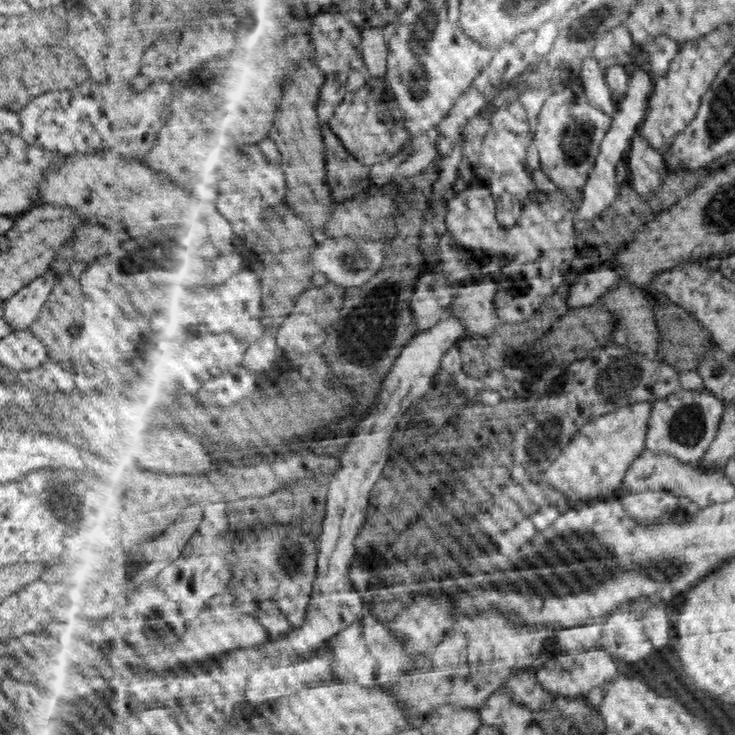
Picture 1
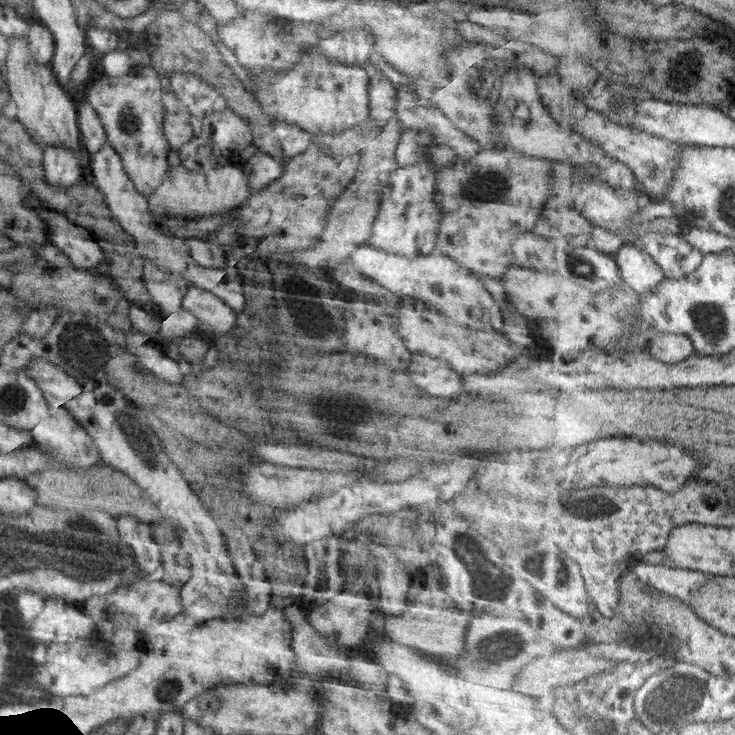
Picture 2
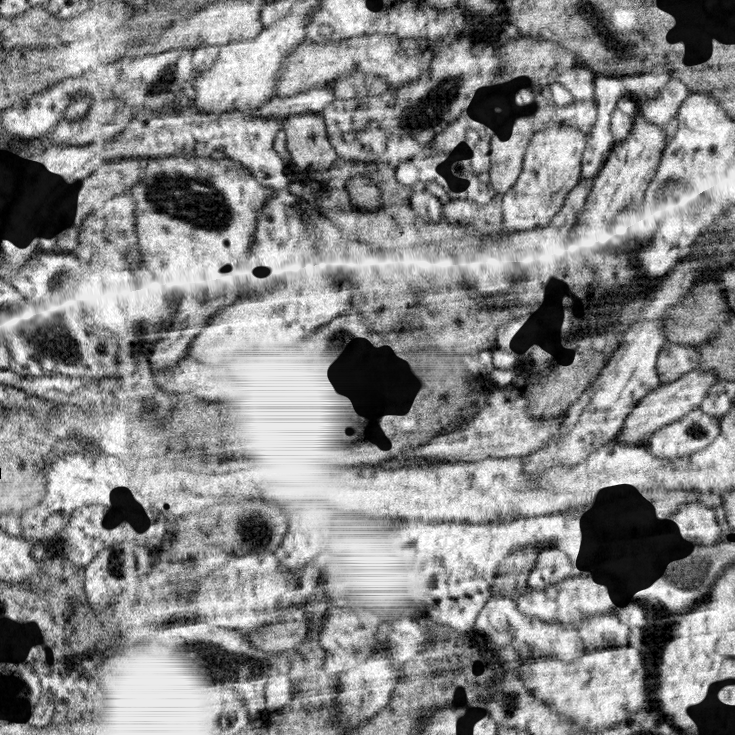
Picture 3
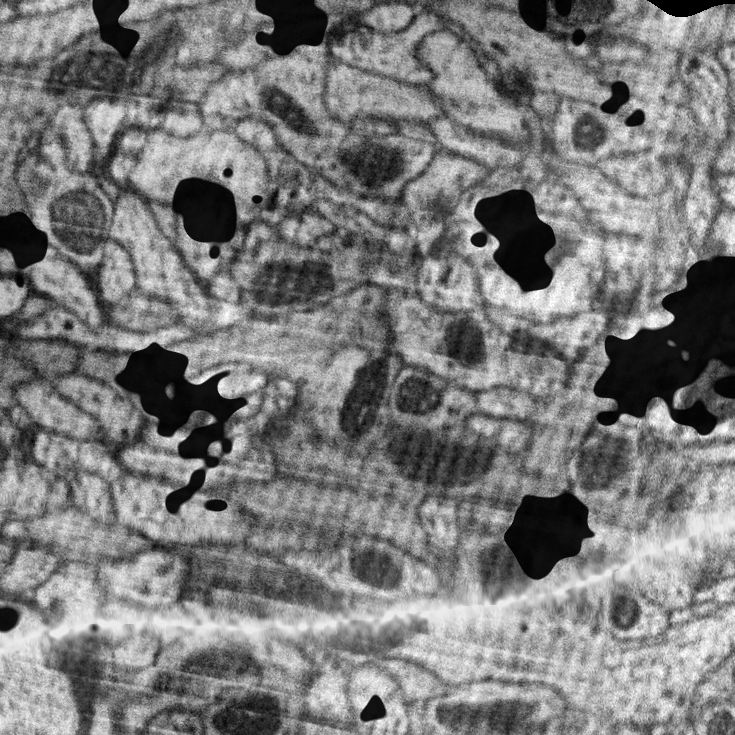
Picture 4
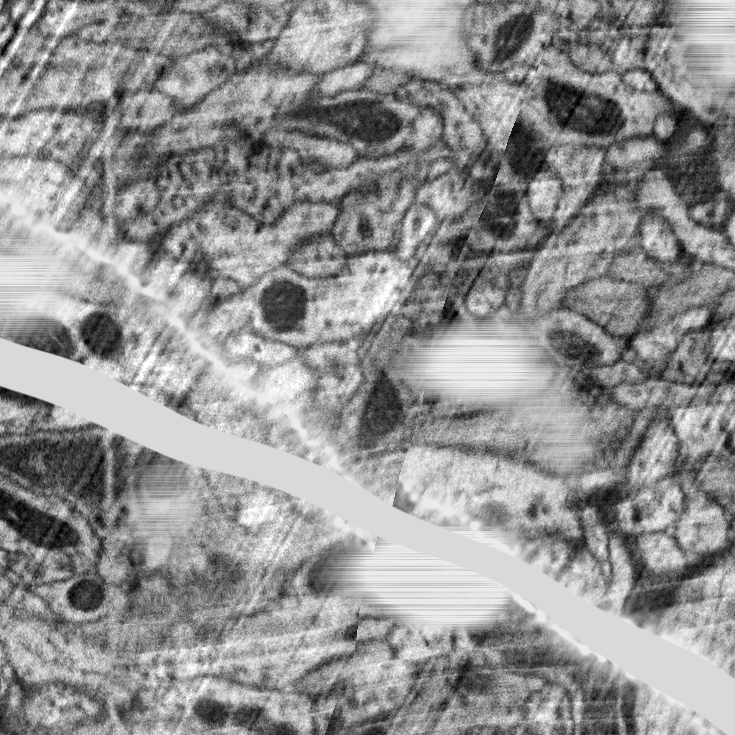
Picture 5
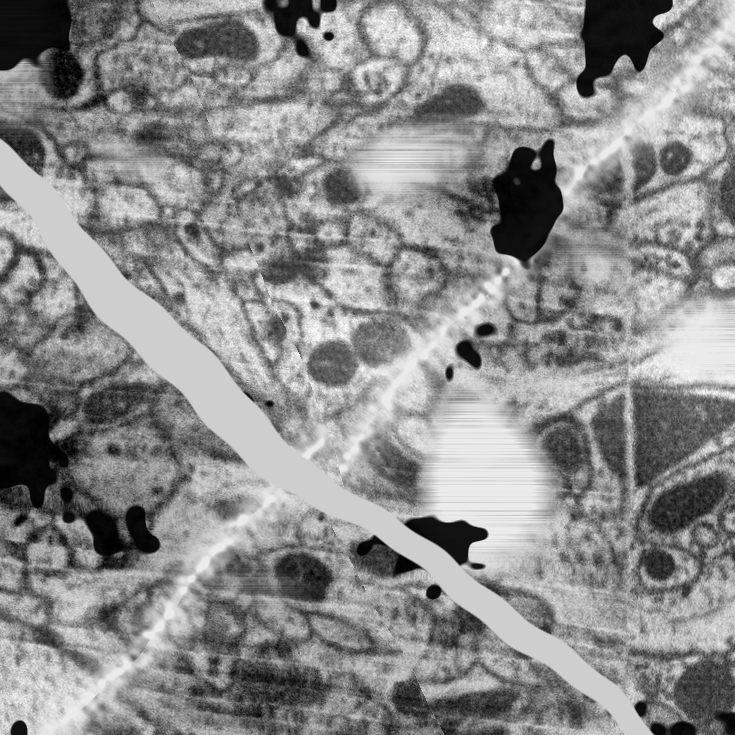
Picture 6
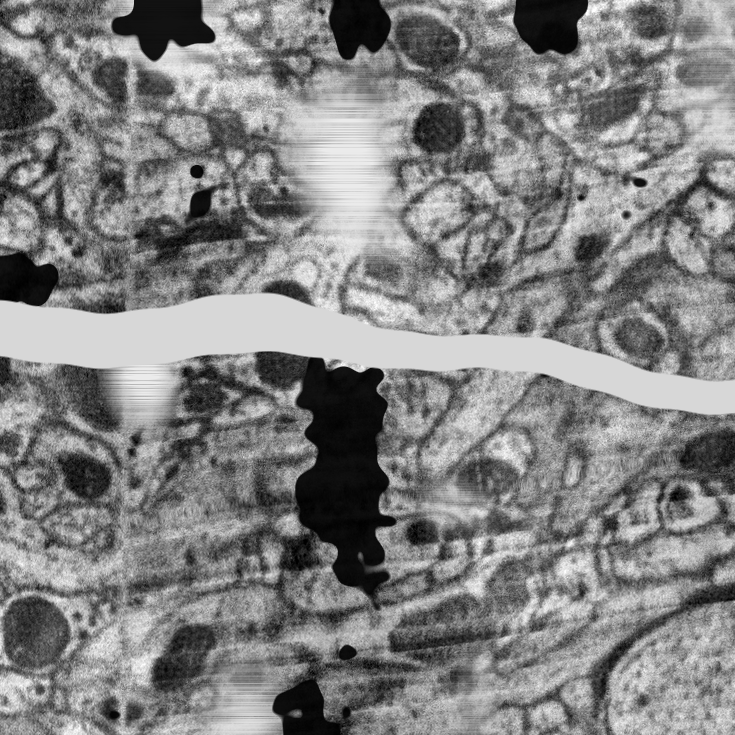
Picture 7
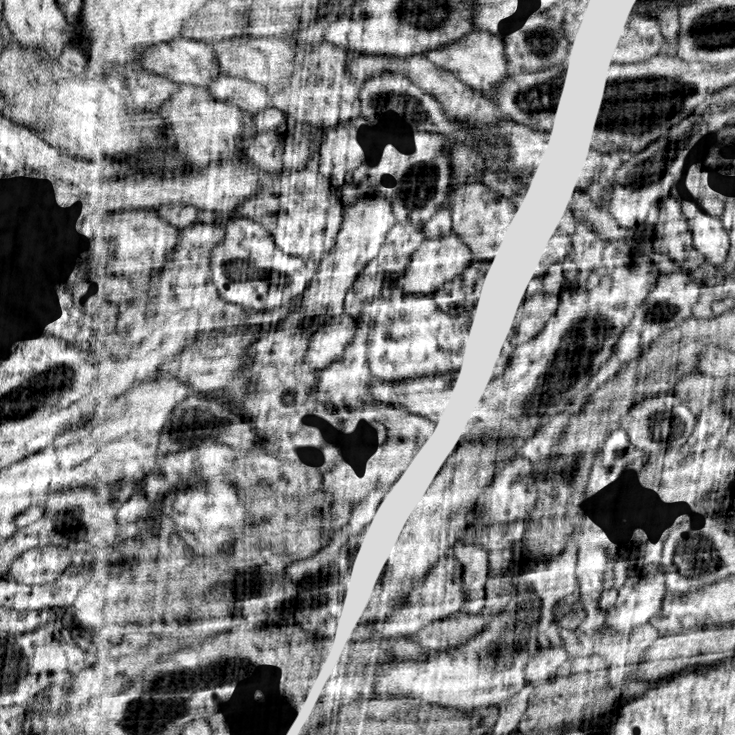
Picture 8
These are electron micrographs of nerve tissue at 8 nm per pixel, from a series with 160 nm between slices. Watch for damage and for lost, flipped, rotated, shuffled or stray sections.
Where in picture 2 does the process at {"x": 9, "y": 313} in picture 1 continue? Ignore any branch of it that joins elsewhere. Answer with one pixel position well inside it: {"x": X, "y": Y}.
{"x": 640, "y": 271}

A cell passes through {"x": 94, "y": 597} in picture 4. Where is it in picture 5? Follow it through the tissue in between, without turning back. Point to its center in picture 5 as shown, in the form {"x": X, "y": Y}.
{"x": 705, "y": 529}

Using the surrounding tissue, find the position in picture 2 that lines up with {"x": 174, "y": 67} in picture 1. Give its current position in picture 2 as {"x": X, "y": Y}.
{"x": 508, "y": 52}

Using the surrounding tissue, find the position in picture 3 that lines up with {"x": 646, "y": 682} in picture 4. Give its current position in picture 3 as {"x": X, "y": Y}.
{"x": 85, "y": 625}

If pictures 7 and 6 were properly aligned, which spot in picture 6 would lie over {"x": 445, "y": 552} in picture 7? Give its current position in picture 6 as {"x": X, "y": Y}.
{"x": 273, "y": 589}

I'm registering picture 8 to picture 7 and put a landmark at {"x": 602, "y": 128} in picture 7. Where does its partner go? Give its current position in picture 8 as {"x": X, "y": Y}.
{"x": 607, "y": 211}

